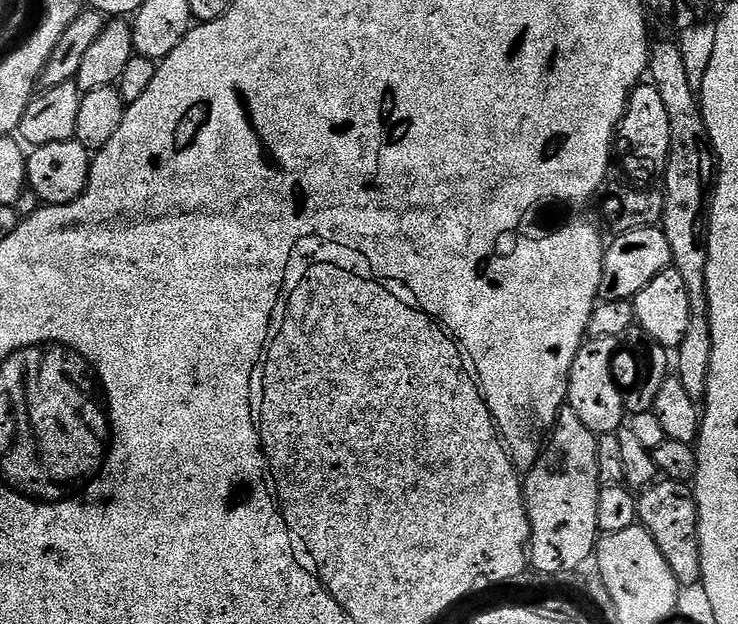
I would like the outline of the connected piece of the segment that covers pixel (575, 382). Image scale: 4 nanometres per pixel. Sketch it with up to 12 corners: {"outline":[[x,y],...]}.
{"outline":[[589,339],[568,379],[567,407],[597,434],[626,424],[612,377],[615,339]]}

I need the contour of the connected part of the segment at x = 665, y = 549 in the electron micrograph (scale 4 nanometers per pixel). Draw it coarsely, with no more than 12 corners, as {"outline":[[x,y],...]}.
{"outline":[[661,479],[638,496],[639,523],[685,589],[701,583],[693,489]]}

